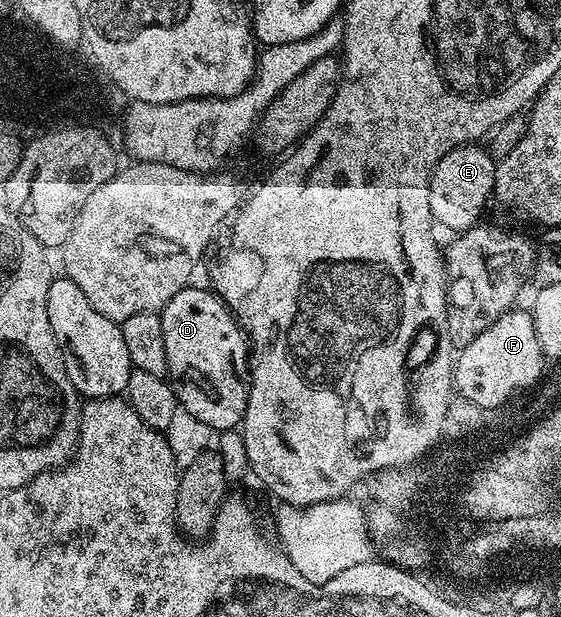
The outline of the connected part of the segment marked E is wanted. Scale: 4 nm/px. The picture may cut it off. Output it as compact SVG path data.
M472 142L462 144L460 148L449 150L431 175L429 186L429 210L431 219L440 229L448 228L451 234L466 232L484 219L483 211L487 208L487 200L492 199L495 190L496 157L486 147Z

